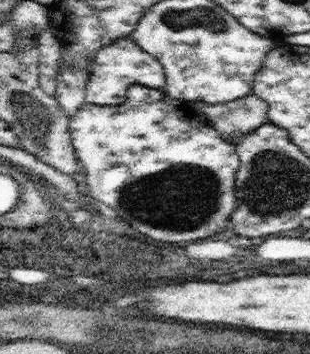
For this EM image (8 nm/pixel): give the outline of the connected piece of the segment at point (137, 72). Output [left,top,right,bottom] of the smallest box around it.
[85,35,166,105]

